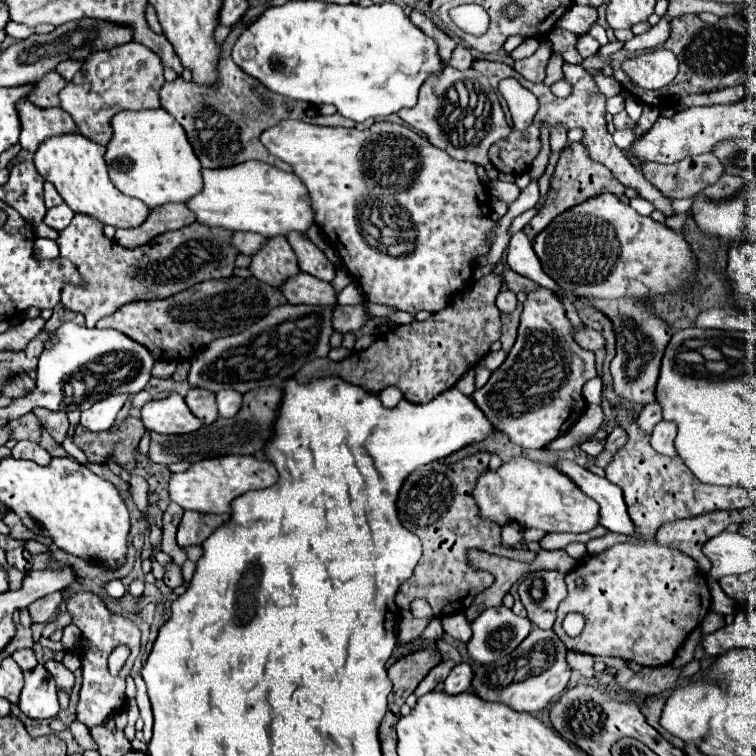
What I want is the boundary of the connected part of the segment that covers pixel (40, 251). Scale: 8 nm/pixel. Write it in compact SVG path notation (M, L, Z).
M37 238L35 240L35 256L37 258L57 258L59 256L59 248L57 248L55 240Z

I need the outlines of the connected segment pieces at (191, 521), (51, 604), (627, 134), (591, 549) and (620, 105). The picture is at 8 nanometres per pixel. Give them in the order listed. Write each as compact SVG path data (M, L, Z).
M185 512L177 530L179 546L195 546L207 540L221 524L225 524L225 516L201 514L201 512Z
M53 592L53 594L43 596L43 598L35 600L33 604L29 604L29 614L31 614L33 624L45 624L57 612L57 606L61 600L63 600L63 594Z
M617 130L615 134L613 134L613 140L615 140L615 146L619 148L619 150L627 150L629 146L631 146L631 142L633 142L633 138L635 138L635 134L633 134L633 130Z
M607 532L607 534L599 536L599 538L589 540L585 546L587 546L587 552L589 552L589 554L599 554L599 552L611 548L613 544L617 544L617 542L625 542L625 540L627 540L625 534L613 534L613 532Z
M621 94L608 97L606 100L606 110L609 114L617 114L621 110L625 110L625 96Z

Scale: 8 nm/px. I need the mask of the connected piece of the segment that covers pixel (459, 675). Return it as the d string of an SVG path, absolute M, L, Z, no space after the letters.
M457 664L451 674L447 676L447 680L443 682L445 684L445 694L463 694L463 692L469 692L471 688L471 678L473 678L473 670L469 664Z

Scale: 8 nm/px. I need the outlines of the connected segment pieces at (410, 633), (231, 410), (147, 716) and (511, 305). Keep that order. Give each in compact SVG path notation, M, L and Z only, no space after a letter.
M401 616L401 620L397 622L397 636L399 636L399 640L401 642L413 642L413 640L417 640L419 634L427 628L429 622L431 620L413 618L413 616L409 616L407 620L403 620L403 616Z
M221 390L217 392L217 406L219 406L219 416L221 418L233 418L239 408L241 408L243 396L233 390Z
M141 678L135 680L137 684L137 706L139 706L139 712L141 712L141 718L143 718L143 734L145 734L145 742L149 742L152 737L153 726L153 712L151 712L151 702L149 702L149 696L147 696L147 688L145 688L145 682Z
M501 290L497 296L497 308L503 314L511 314L517 308L517 296L509 290Z

